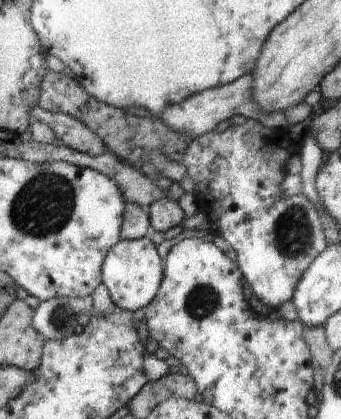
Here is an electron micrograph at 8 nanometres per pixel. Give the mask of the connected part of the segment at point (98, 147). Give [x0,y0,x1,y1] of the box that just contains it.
[32,107,106,156]

